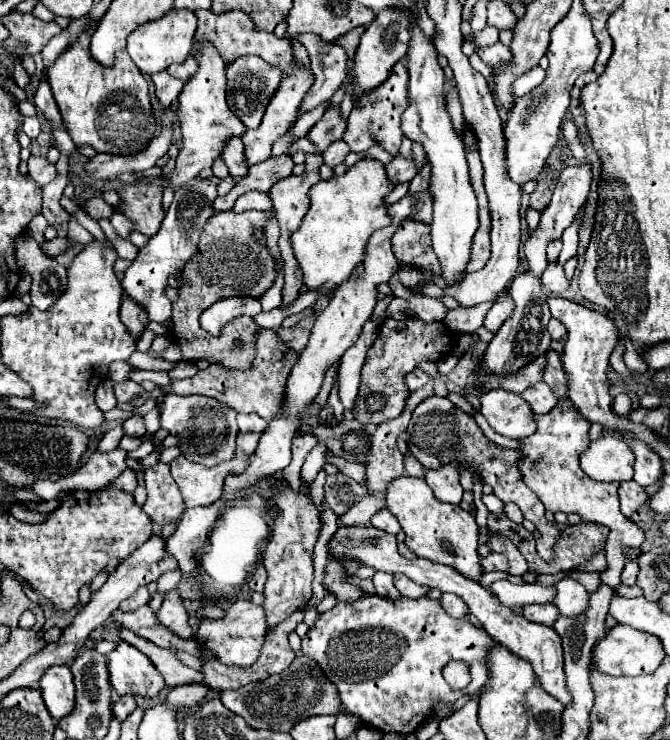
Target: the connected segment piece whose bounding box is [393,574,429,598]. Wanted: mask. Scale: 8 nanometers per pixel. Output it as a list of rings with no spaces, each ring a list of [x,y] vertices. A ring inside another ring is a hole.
[[[395,574],[393,584],[395,584],[395,588],[397,588],[403,596],[407,596],[407,598],[421,598],[421,596],[425,596],[425,594],[429,592],[427,586],[417,586],[413,580],[409,580],[409,578],[401,576],[401,574]]]

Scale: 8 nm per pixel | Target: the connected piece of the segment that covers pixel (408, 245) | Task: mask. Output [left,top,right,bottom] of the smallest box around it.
[393,218,441,272]

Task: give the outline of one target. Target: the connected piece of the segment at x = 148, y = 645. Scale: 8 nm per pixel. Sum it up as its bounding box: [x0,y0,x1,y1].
[119,628,205,688]

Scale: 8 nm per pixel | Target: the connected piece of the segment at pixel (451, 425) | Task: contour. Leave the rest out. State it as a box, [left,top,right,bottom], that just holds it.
[407,396,561,562]

